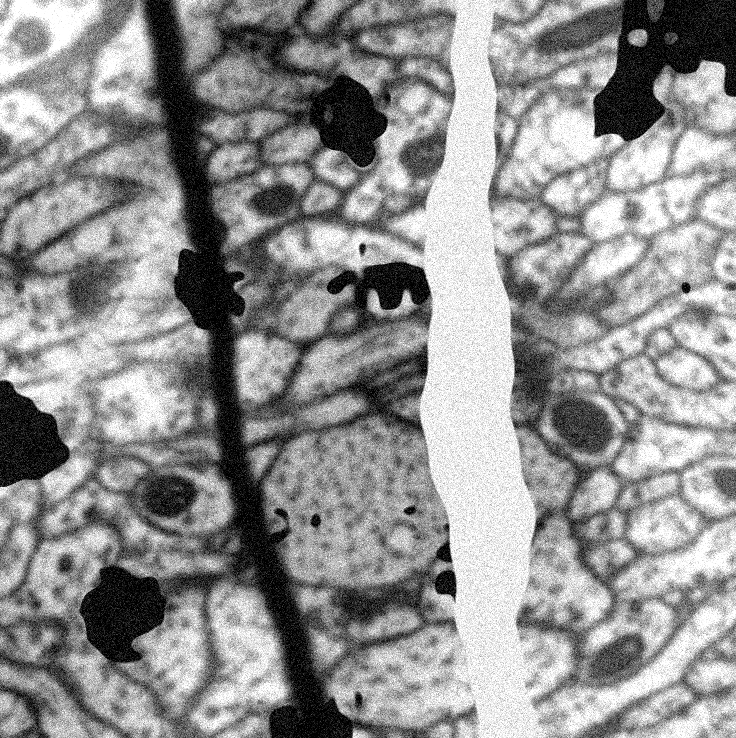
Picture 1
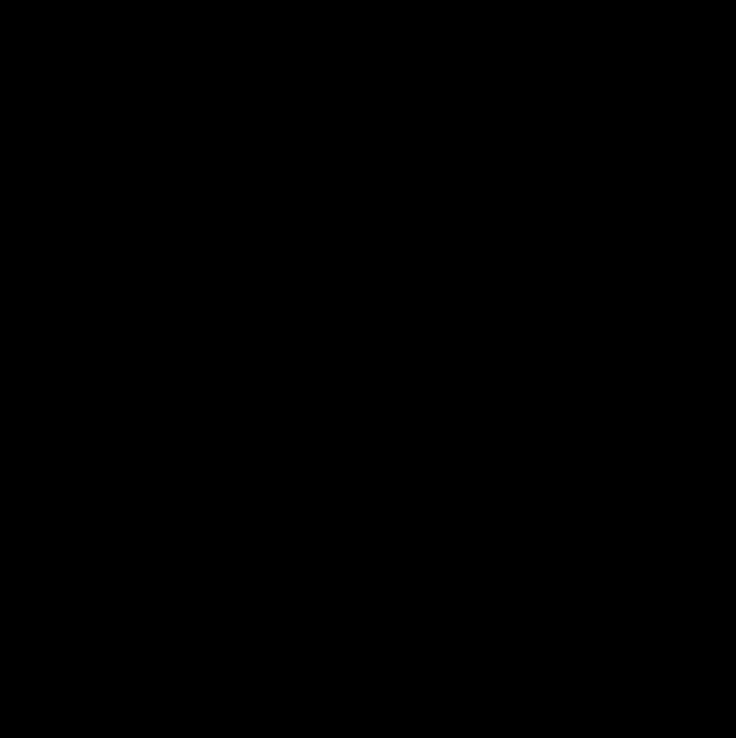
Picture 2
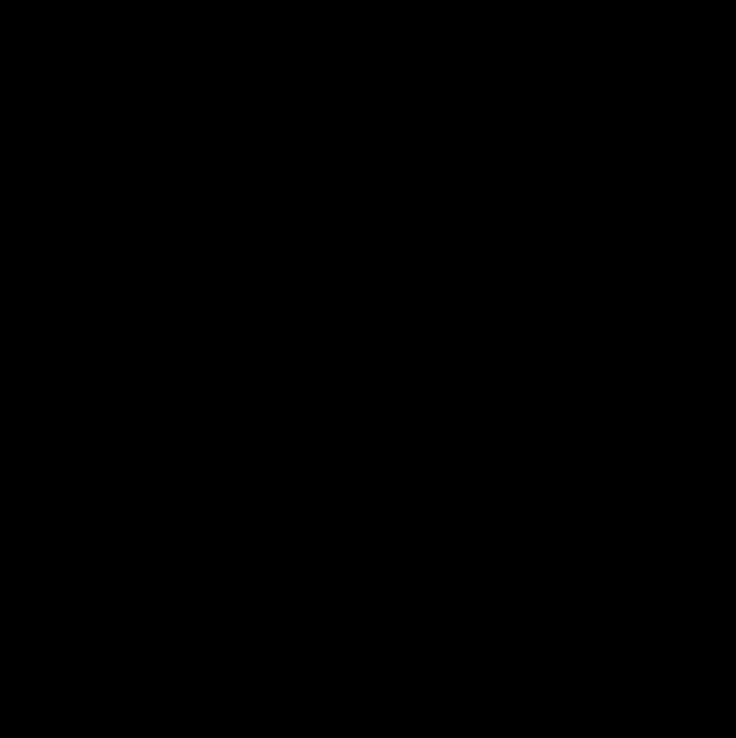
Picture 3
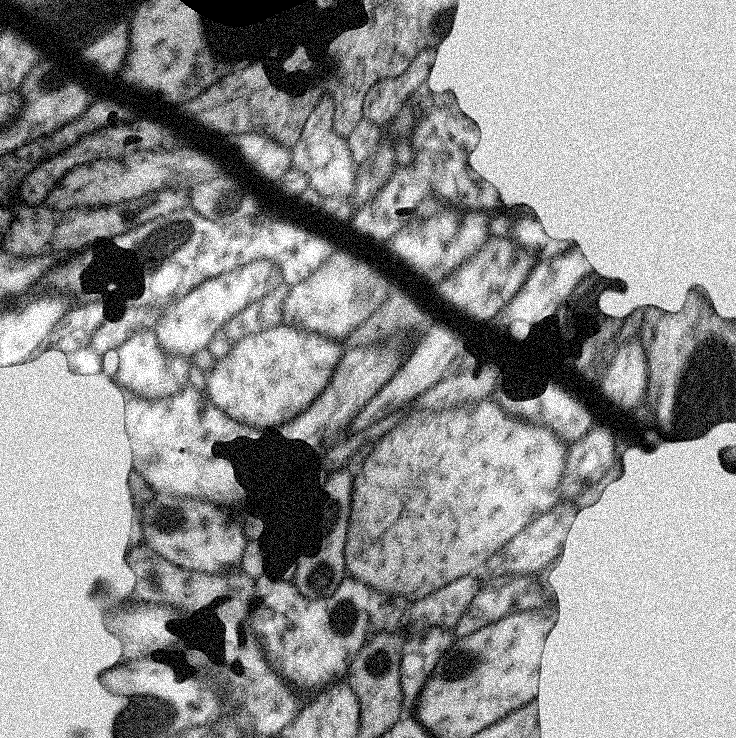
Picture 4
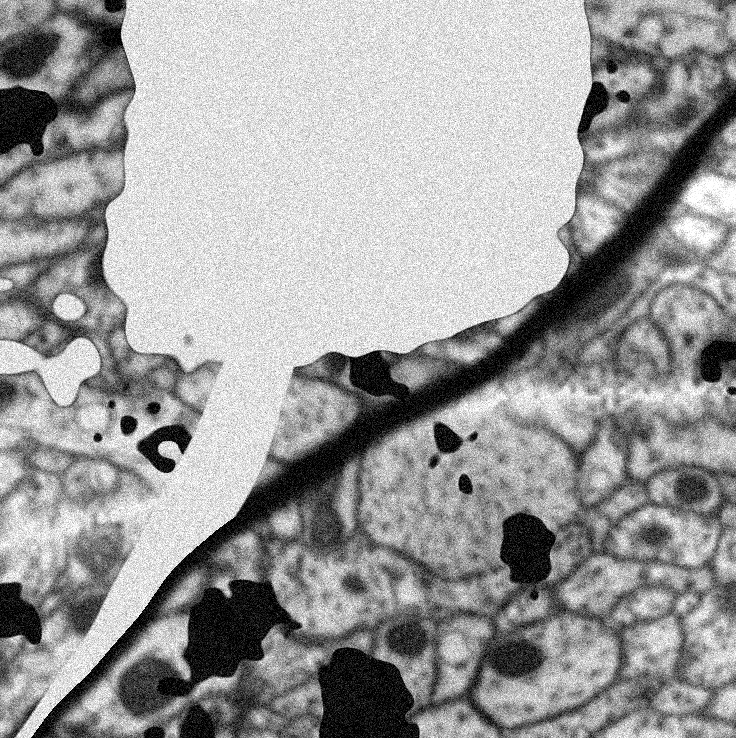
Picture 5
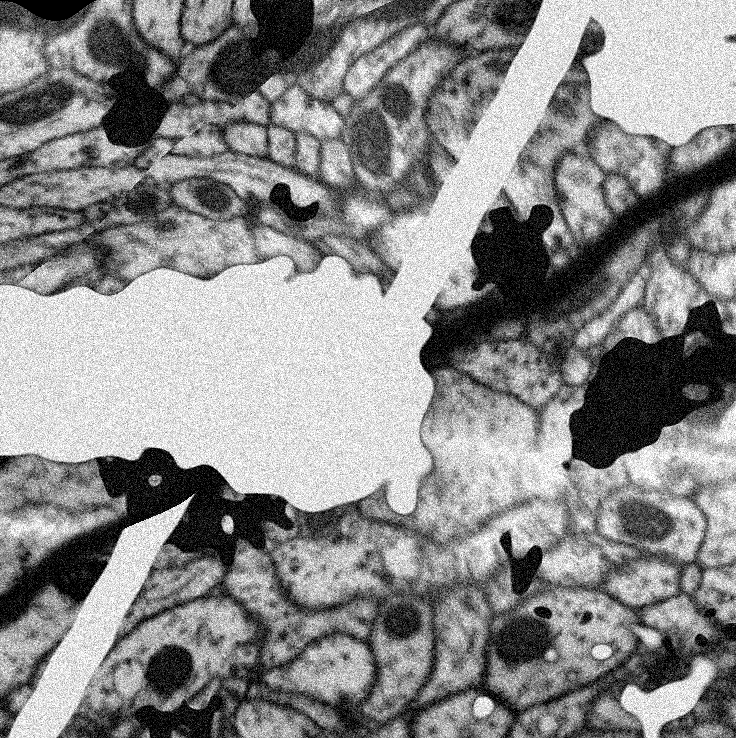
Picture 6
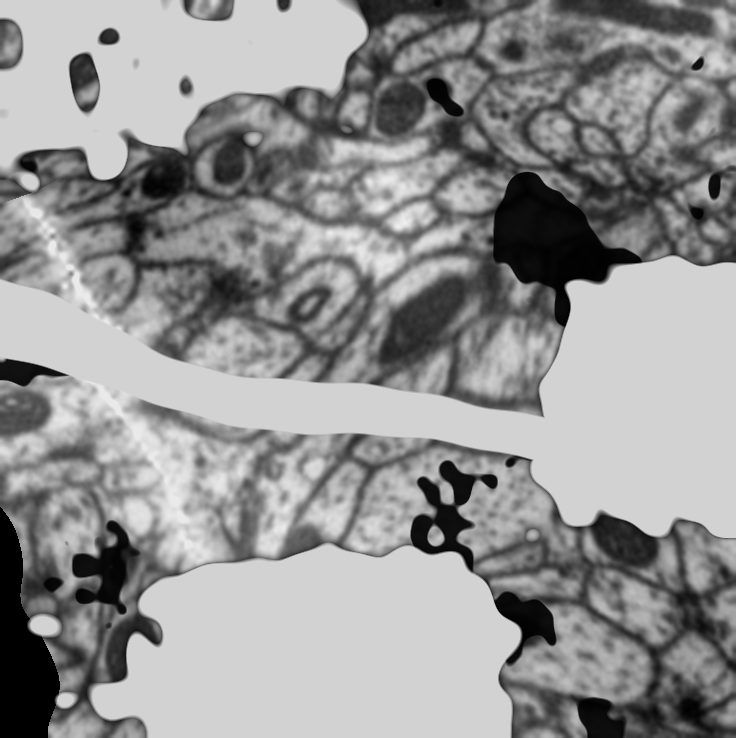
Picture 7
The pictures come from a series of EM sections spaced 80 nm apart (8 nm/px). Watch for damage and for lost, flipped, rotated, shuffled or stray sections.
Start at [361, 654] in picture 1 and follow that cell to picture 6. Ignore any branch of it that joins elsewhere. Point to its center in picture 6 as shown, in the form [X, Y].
[575, 636]

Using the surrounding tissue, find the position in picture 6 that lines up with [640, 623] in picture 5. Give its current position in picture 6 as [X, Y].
[642, 602]

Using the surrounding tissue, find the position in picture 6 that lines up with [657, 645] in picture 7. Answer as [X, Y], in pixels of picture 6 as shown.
[650, 604]

